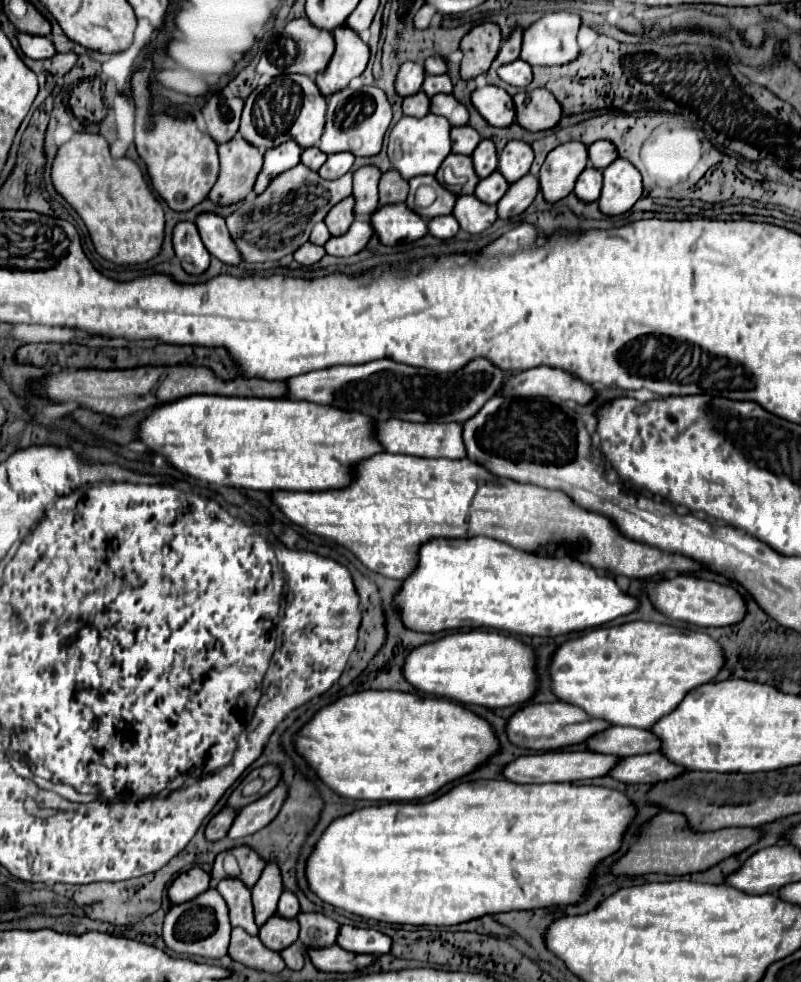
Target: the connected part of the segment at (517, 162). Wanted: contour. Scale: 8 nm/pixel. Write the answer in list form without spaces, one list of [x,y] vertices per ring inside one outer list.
[[[512,140],[506,144],[506,148],[500,154],[498,170],[512,184],[518,178],[522,178],[524,174],[528,174],[532,160],[534,160],[534,152],[532,152],[530,144],[520,142],[520,140]]]

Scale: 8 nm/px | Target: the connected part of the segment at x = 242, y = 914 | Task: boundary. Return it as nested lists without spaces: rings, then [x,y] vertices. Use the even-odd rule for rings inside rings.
[[[234,878],[220,880],[216,890],[220,896],[226,900],[228,910],[230,910],[230,924],[236,928],[244,928],[248,934],[258,934],[258,926],[254,924],[254,912],[252,912],[252,900],[250,900],[250,890]]]

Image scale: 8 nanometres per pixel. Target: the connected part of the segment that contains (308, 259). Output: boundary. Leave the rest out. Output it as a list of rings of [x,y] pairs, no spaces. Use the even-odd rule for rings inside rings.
[[[306,242],[306,244],[302,244],[302,248],[298,248],[298,252],[294,252],[294,260],[296,260],[298,264],[302,264],[302,266],[312,266],[312,264],[316,264],[324,254],[326,254],[326,252],[324,252],[322,246],[316,246],[316,244]]]

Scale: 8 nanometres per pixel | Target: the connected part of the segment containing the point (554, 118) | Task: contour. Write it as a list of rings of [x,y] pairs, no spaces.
[[[544,88],[518,92],[514,96],[514,104],[516,104],[516,122],[530,132],[556,126],[562,114],[558,100]]]

